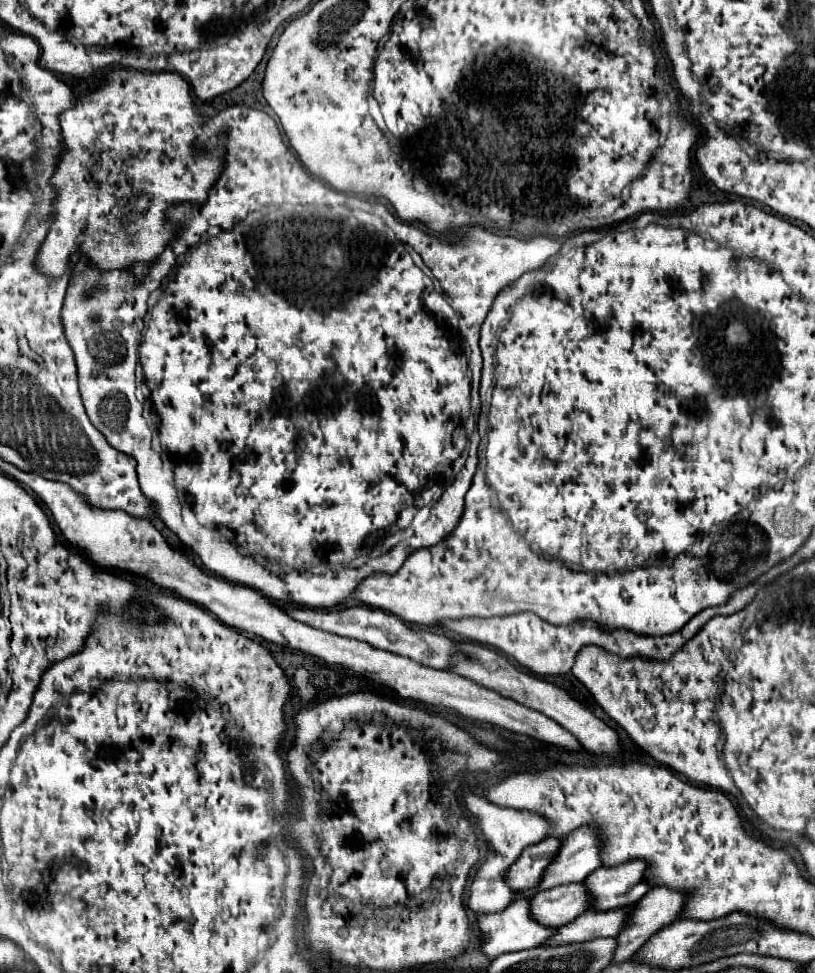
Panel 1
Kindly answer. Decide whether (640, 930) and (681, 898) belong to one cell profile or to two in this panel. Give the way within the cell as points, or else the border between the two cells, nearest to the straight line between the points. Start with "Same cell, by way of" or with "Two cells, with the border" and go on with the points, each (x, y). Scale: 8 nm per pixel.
Same cell, by way of (661, 915)

